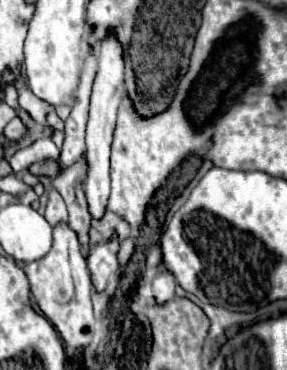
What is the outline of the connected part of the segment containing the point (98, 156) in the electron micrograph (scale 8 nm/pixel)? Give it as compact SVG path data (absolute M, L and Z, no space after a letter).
M111 30L99 44L99 68L97 76L93 82L93 92L91 92L91 104L89 104L89 120L87 120L87 182L85 182L85 194L89 202L89 212L93 218L101 218L107 206L109 198L109 152L111 152L111 140L113 140L113 130L115 130L115 118L117 118L117 108L119 102L125 94L125 58L123 58L123 46L117 42L117 34Z

